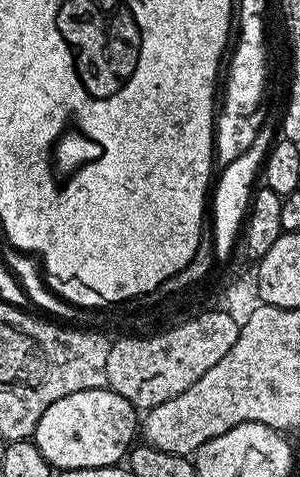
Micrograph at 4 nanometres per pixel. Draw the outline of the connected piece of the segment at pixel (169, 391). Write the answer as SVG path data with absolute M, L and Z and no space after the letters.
M221 309L203 310L202 318L186 327L178 328L170 335L151 340L126 340L115 338L108 353L108 386L110 390L120 393L124 401L128 401L139 412L151 411L156 405L164 405L164 401L172 401L172 397L184 393L188 385L200 381L228 349L236 343L239 325L228 313Z

